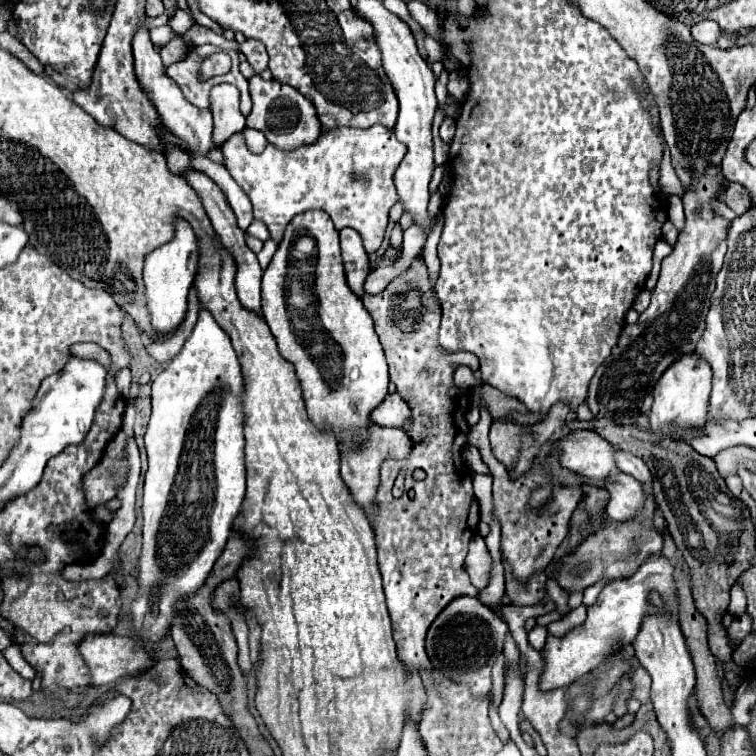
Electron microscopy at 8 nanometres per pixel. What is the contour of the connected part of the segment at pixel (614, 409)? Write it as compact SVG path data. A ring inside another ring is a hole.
M711 167L705 175L695 175L691 185L681 195L685 207L685 227L679 231L677 243L671 255L663 259L657 287L651 295L651 305L639 315L635 325L625 325L621 337L613 345L613 351L605 363L597 369L589 381L587 405L591 413L613 419L623 425L633 425L633 417L639 415L641 401L651 395L653 385L661 373L683 353L691 353L705 331L705 315L715 291L715 277L723 267L727 251L729 221L717 215L711 201L719 199L725 181L719 167Z

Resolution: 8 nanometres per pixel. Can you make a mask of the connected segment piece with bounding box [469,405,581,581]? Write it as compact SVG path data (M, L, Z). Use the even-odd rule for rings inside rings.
M479 405L479 411L481 411L481 419L475 427L471 427L469 443L481 451L483 461L491 469L495 517L501 523L501 551L511 563L515 577L525 581L535 571L545 569L547 563L551 563L555 549L569 533L569 519L573 515L573 507L577 507L577 499L581 499L581 491L573 491L569 487L557 487L557 491L553 491L553 499L549 499L549 507L541 507L541 511L525 511L525 503L529 503L529 491L533 491L537 483L545 483L545 475L541 475L541 467L535 467L535 469L529 469L525 475L521 475L521 479L511 481L505 467L501 467L497 459L493 459L491 449L487 447L487 433L493 419L489 411L485 411L485 407Z

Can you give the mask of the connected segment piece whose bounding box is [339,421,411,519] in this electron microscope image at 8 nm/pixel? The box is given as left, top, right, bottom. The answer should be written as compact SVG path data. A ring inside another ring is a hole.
M369 421L369 443L365 443L365 447L361 447L361 451L349 451L345 447L345 443L339 443L339 451L341 451L341 477L347 483L349 491L353 493L355 501L365 509L367 517L373 519L377 513L377 507L373 503L375 493L377 493L377 485L379 485L379 465L391 455L391 457L407 457L411 451L409 445L409 437L403 431L397 429L387 429L387 427L379 427L373 421Z

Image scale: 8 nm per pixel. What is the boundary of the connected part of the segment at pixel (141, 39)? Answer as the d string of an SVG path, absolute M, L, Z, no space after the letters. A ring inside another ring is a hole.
M139 27L137 35L133 37L133 55L135 55L135 73L137 79L143 87L143 91L149 95L149 99L153 101L153 105L159 111L161 123L165 125L165 129L169 129L173 135L177 135L179 139L183 139L189 145L189 151L193 157L197 155L207 155L207 151L211 147L215 147L213 139L211 139L211 131L213 131L213 119L209 115L209 109L195 109L181 93L181 89L177 87L175 81L171 81L165 73L163 73L163 63L161 63L161 55L155 49L155 45L151 43L149 37L149 29L147 27Z

